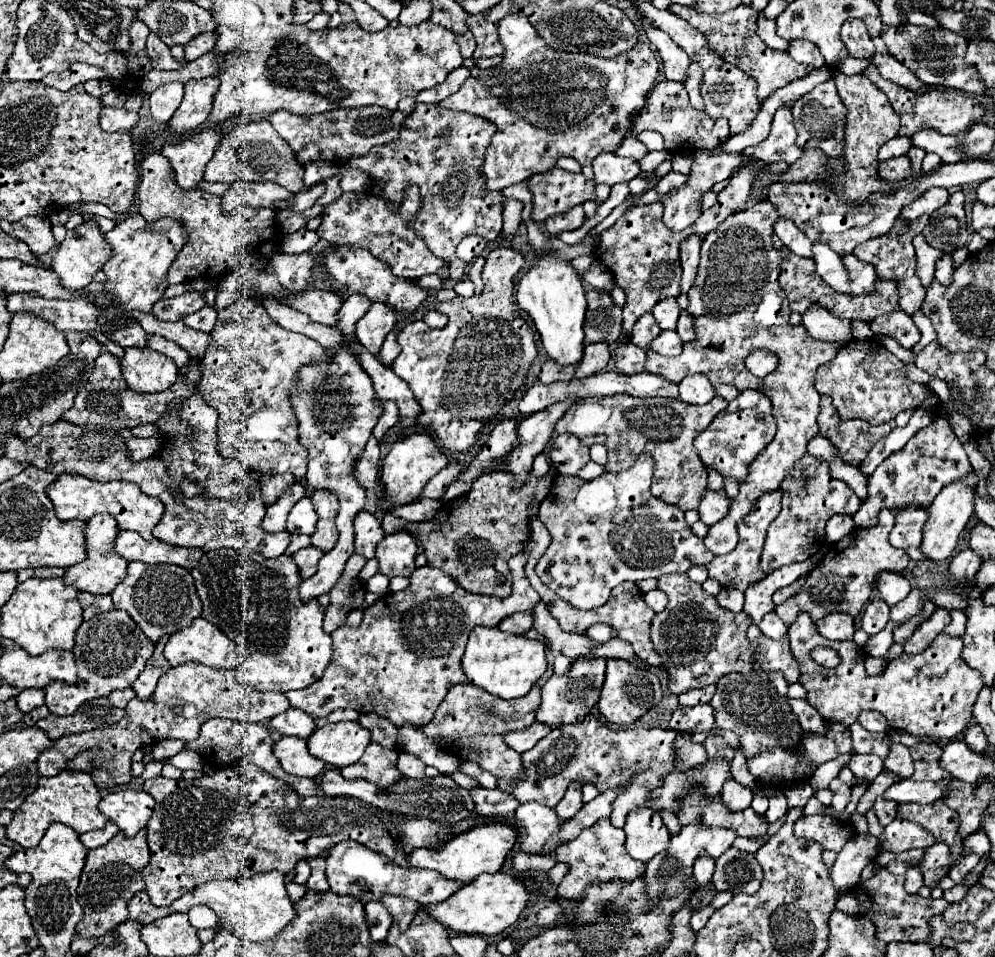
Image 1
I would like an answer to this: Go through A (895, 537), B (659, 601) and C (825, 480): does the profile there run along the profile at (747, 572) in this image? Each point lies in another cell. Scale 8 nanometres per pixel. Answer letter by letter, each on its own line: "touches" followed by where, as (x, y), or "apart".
A: apart
B: apart
C: touches (767, 531)

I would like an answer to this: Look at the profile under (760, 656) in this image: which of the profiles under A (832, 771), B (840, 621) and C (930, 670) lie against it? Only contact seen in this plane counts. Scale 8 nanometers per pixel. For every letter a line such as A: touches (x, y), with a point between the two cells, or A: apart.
A: apart
B: apart
C: touches (794, 657)

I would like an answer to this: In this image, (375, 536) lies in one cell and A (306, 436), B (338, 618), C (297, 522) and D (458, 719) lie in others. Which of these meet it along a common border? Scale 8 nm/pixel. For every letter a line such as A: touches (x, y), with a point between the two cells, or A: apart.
A: touches (353, 530)
B: touches (360, 555)
C: apart
D: apart

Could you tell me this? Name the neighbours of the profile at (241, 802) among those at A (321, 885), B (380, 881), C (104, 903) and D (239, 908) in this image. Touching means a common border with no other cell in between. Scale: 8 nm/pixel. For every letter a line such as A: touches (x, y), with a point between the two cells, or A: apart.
A: touches (316, 856)
B: touches (369, 848)
C: touches (148, 860)
D: touches (209, 881)

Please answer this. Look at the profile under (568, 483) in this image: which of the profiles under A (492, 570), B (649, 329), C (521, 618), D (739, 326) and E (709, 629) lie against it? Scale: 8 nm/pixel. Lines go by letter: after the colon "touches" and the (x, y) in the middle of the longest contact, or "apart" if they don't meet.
A: touches (550, 486)
B: apart
C: apart
D: touches (707, 547)
E: touches (672, 572)

